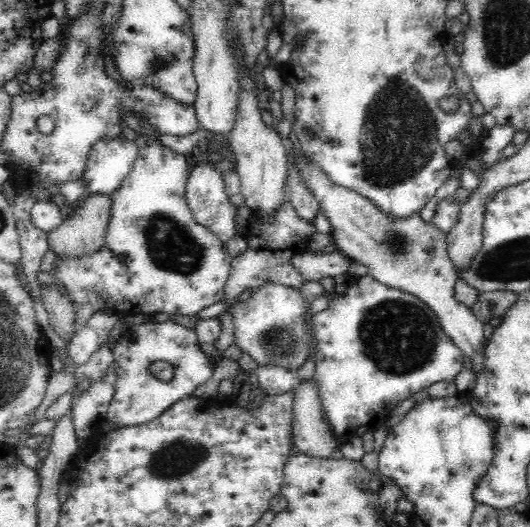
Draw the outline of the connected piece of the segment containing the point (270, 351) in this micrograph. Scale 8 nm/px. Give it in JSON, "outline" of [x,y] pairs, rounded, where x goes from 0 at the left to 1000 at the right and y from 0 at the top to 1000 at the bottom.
{"outline":[[[575,533],[564,552],[526,535],[494,539],[472,567],[453,571],[442,581],[443,651],[457,666],[468,668],[485,693],[534,694],[557,710],[577,687],[577,679],[594,668],[594,657],[577,632],[574,611],[585,573],[608,554],[600,533]]]}

